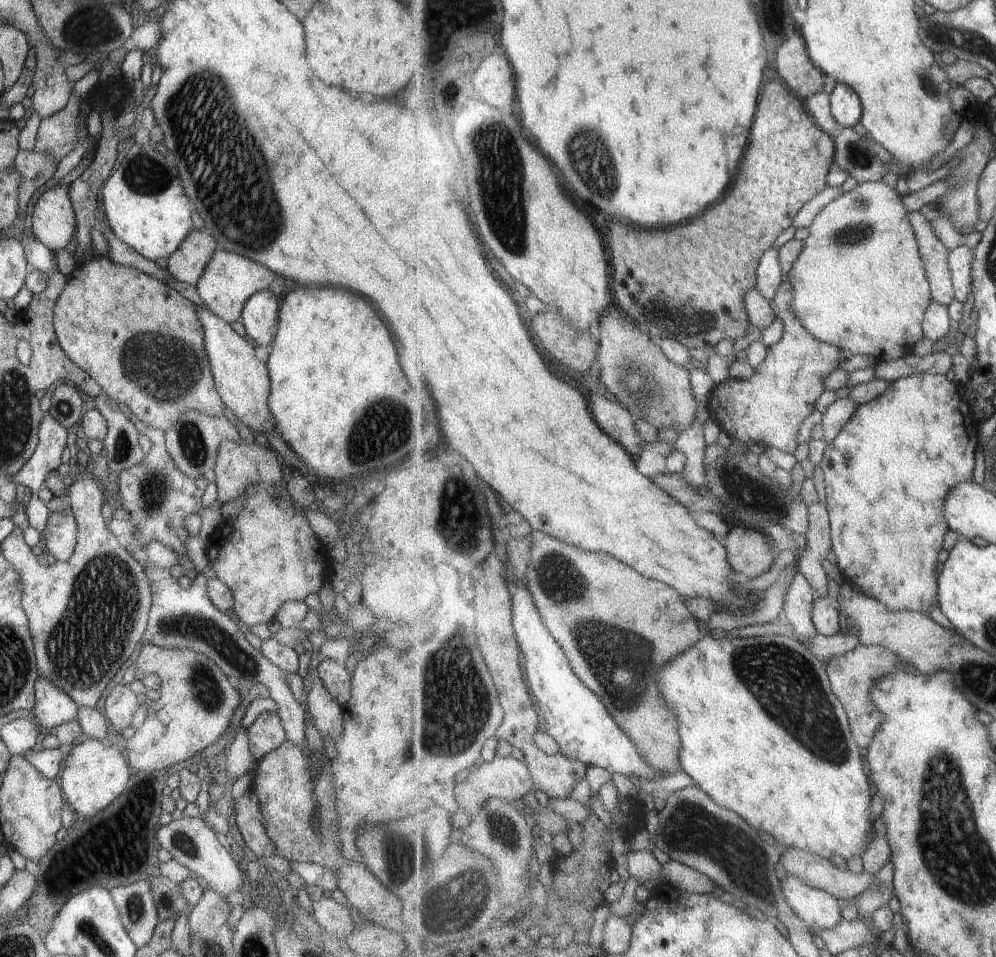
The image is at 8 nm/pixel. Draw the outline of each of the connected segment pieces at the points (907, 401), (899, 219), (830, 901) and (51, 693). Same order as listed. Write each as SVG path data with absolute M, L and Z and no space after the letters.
M923 373L898 379L875 400L859 405L854 410L851 420L843 427L839 436L827 447L825 458L820 467L824 472L827 507L832 528L832 550L836 562L842 568L849 582L855 584L868 597L883 602L893 611L910 610L928 615L928 608L938 605L937 564L941 548L945 546L945 534L950 524L943 514L943 504L947 492L958 482L970 481L975 472L975 452L979 440L979 422L973 413L971 402L963 392L963 386L949 380L949 376Z
M881 182L863 183L852 191L841 194L824 207L814 218L809 227L809 236L803 240L805 246L793 265L789 274L789 281L794 288L794 312L800 318L803 326L821 342L836 346L848 355L863 355L878 358L880 361L897 360L901 356L913 354L915 346L924 337L923 321L927 309L932 303L930 280L927 276L918 238L912 225L910 214L902 201L903 197Z
M782 875L782 887L790 907L811 929L834 929L843 920L837 899L831 893L807 886L801 879Z
M45 677L34 682L33 720L42 731L76 718L78 706L58 686Z

